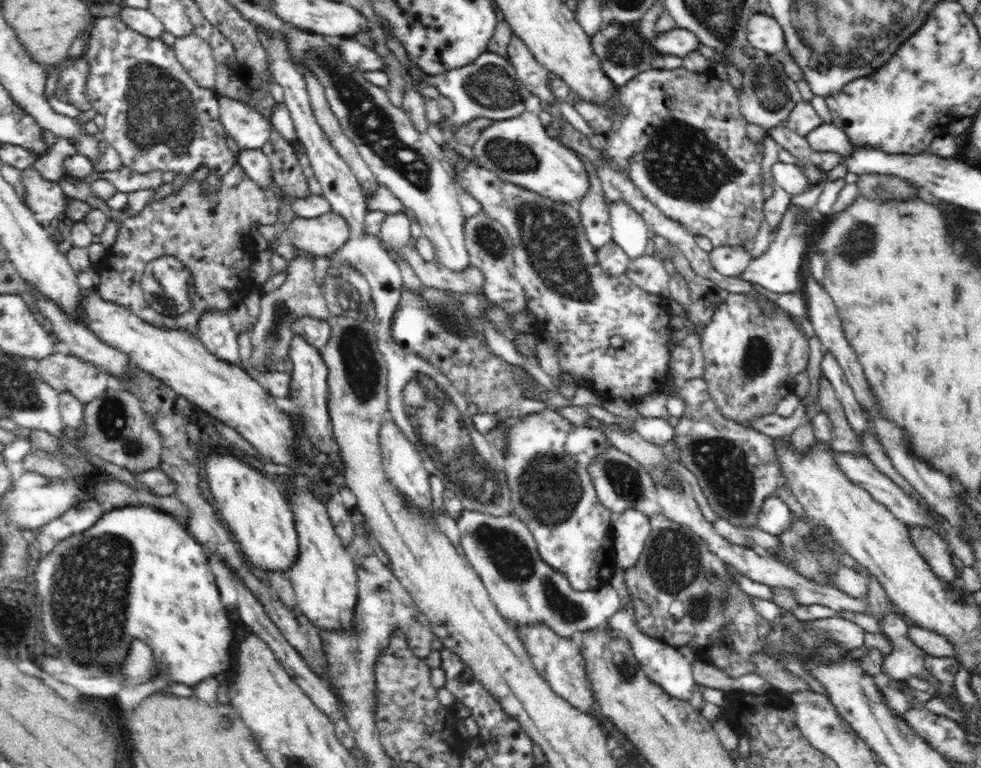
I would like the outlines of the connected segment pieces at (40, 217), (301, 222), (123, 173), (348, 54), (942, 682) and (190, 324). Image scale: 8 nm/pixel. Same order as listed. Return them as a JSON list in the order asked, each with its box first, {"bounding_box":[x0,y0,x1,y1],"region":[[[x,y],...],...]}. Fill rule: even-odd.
[{"bounding_box":[20,167,68,226],"region":[[[31,167],[21,170],[20,179],[26,188],[24,203],[34,213],[37,221],[42,224],[42,226],[48,226],[53,218],[65,212],[64,200],[66,200],[68,196],[60,189],[58,182],[45,179],[38,171]]]},{"bounding_box":[284,211,350,257],"region":[[[334,211],[316,218],[294,216],[284,232],[284,241],[315,257],[329,257],[349,239],[350,229],[342,215]]]},{"bounding_box":[81,164,163,194],"region":[[[122,164],[118,170],[92,172],[81,181],[91,184],[94,180],[106,179],[110,181],[117,191],[128,194],[139,189],[156,189],[163,184],[162,172],[160,170],[151,170],[146,174],[138,174],[134,170],[130,170],[126,165]]]},{"bounding_box":[338,38,383,71],"region":[[[342,38],[338,47],[338,53],[346,63],[360,71],[383,71],[382,57],[370,47],[366,47],[354,38]]]},{"bounding_box":[924,656,962,710],"region":[[[930,656],[924,660],[927,676],[936,678],[939,682],[938,690],[932,692],[932,696],[943,696],[942,701],[954,709],[962,710],[962,705],[954,688],[954,675],[958,672],[958,660],[950,657],[934,657]]]},{"bounding_box":[93,162,278,336],"region":[[[238,162],[232,165],[232,168],[222,175],[221,181],[217,191],[210,193],[209,195],[202,195],[203,182],[206,180],[207,173],[205,169],[198,169],[182,183],[182,188],[177,193],[171,193],[161,198],[159,201],[150,201],[143,209],[135,214],[133,217],[126,217],[126,219],[120,221],[119,231],[116,236],[116,240],[111,247],[108,248],[104,258],[93,265],[97,273],[100,275],[100,283],[94,289],[97,291],[102,300],[119,304],[120,306],[130,309],[142,320],[149,322],[157,327],[162,327],[168,330],[185,330],[189,334],[198,336],[197,324],[199,323],[202,313],[220,310],[230,310],[232,306],[236,306],[238,302],[242,302],[243,298],[247,296],[247,293],[255,286],[253,284],[253,278],[251,277],[251,263],[253,256],[256,254],[255,243],[250,234],[250,226],[254,223],[258,224],[274,224],[277,220],[276,213],[278,211],[278,200],[274,195],[272,189],[262,189],[258,183],[254,183],[246,171],[239,165]],[[126,270],[132,270],[132,282],[126,284],[121,276],[124,276]]]}]

